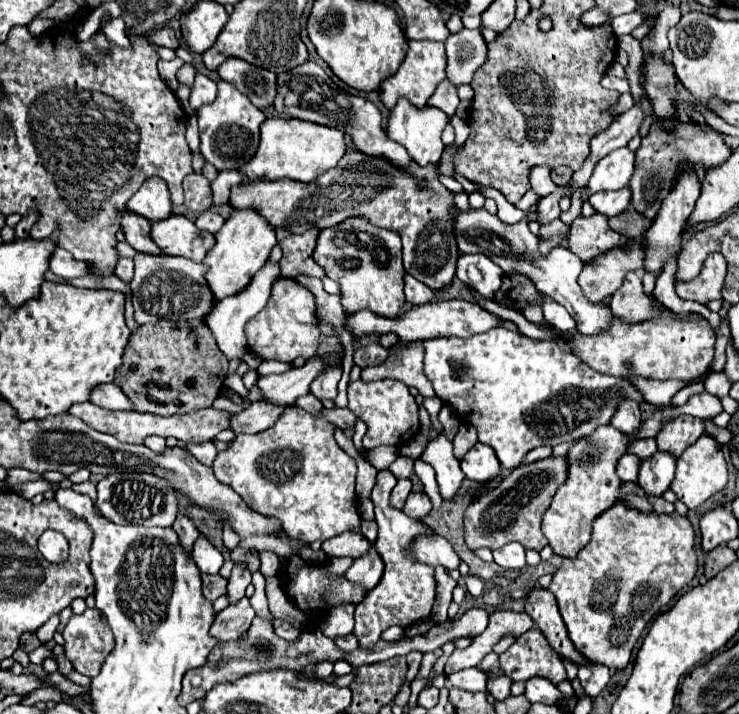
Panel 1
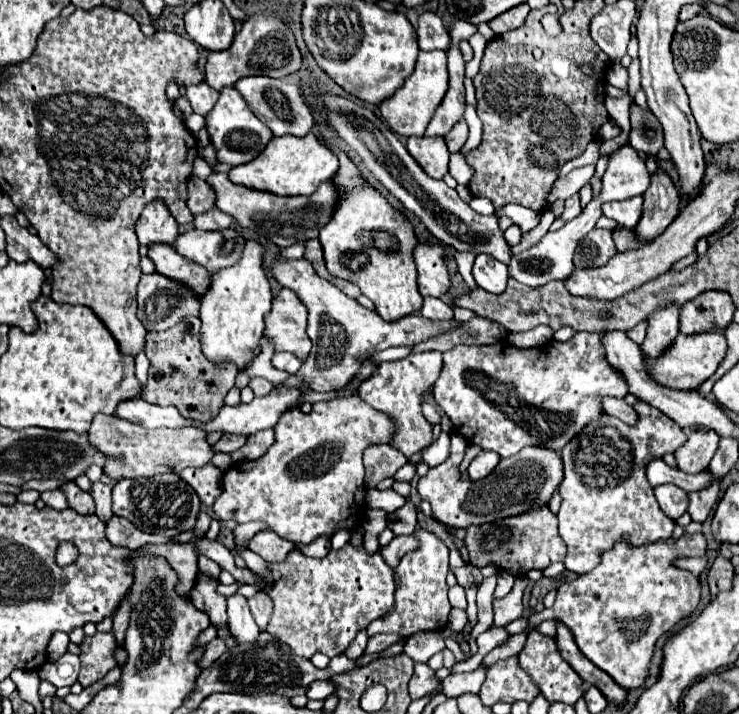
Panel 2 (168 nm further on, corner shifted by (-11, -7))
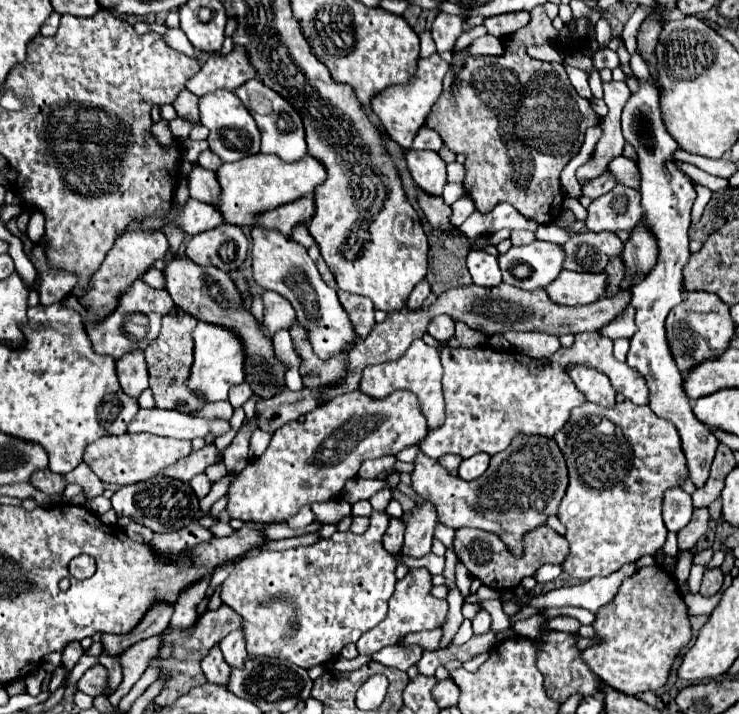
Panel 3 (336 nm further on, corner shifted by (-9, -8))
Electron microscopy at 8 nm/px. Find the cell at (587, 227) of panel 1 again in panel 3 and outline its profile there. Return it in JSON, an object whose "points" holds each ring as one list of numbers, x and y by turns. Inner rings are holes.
{"points":[[581,232,565,246,563,268,575,272,603,272,609,258,623,252,623,242,613,232]]}

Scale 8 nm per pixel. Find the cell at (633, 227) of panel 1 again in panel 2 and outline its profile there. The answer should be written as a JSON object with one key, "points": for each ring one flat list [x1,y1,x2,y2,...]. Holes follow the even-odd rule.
{"points":[[617,229,617,231,613,231,613,239,615,239,615,245,617,245,617,251,619,253,631,251,631,249,639,249,643,245,635,237,635,233,631,229]]}

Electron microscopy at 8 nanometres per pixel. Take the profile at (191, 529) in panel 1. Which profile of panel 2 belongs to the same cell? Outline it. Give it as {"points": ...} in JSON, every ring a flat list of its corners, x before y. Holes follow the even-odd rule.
{"points":[[209,577,197,579,195,587,191,589,191,601,199,611,209,615,211,625,217,629,217,637,223,639,227,651,231,651,235,647,235,641,229,637,227,629,227,597,215,591,217,583,219,581,213,581]]}

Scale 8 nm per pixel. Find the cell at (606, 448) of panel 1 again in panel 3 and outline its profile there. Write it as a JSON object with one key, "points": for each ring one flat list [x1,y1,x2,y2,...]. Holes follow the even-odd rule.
{"points":[[623,400,615,408,585,402,571,412,569,422,555,434,555,442,569,468,569,486,557,510,557,518,567,530,565,540,569,542,569,558,561,564,563,572,579,580,609,576,623,564,661,550,667,536,667,528,661,518,663,492,679,486,679,482,687,478,677,428,673,428,671,422,657,418,649,406,639,406,631,400]]}

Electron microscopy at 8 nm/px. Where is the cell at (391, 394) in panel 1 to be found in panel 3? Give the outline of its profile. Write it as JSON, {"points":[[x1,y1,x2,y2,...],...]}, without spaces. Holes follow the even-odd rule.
{"points":[[413,340,411,346,409,346,409,350,399,360,365,368,359,390,363,394,371,396,371,398,377,398,377,400,387,398,389,394,393,394,397,390,409,390,409,392,413,392,419,398,419,402,421,402,421,412,425,414,429,430,435,430,445,420,441,376,443,376,443,366,441,366,437,348,425,344,423,340]]}

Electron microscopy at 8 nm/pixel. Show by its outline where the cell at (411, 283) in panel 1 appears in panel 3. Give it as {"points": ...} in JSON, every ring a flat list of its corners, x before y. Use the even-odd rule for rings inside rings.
{"points":[[439,314,437,318,433,318,433,322,429,322,427,332,437,340,449,340,455,334,455,322,449,316]]}

